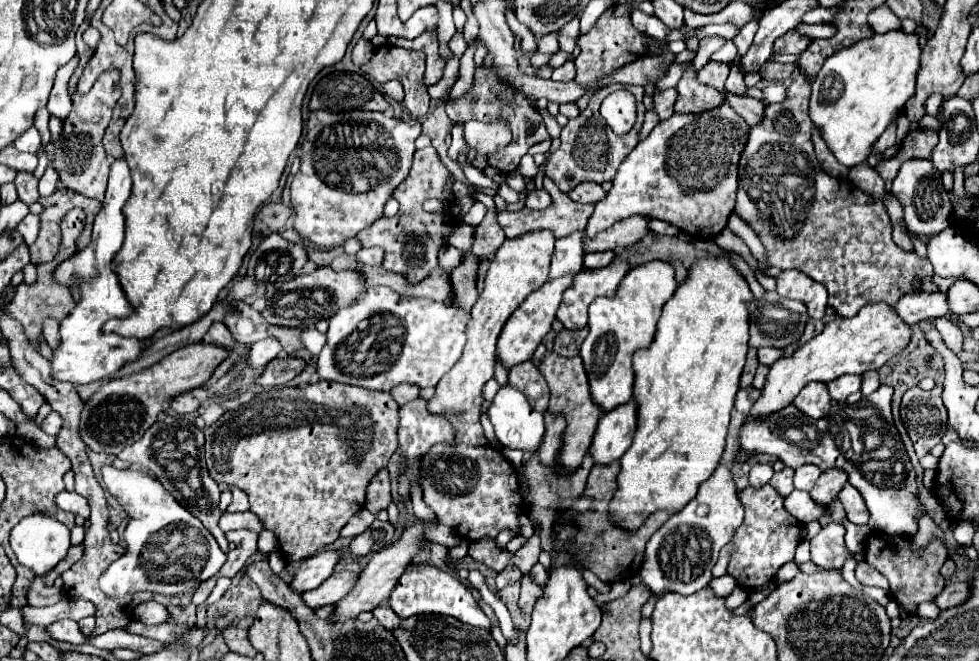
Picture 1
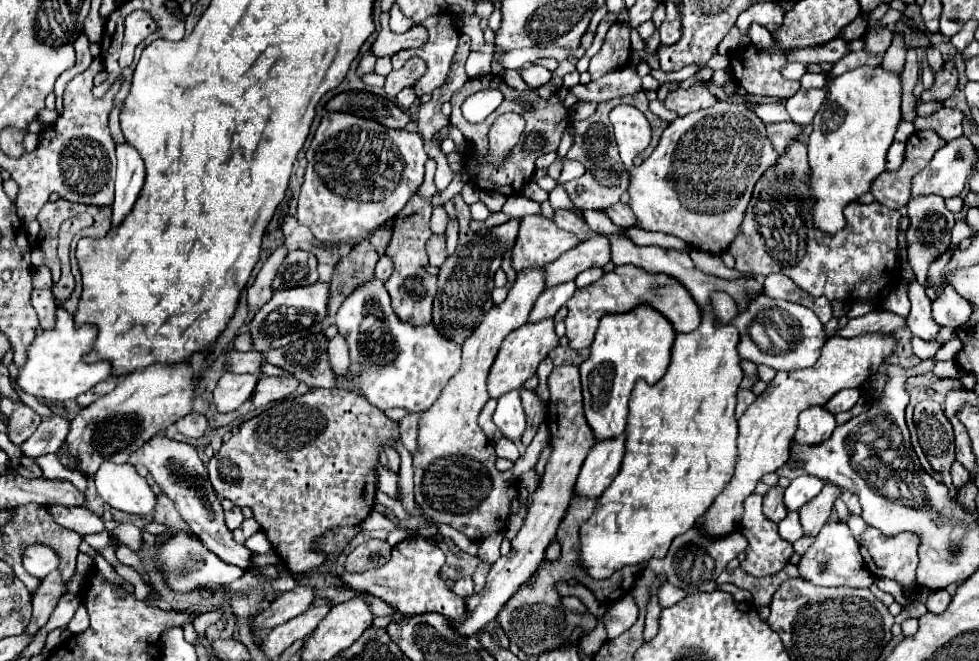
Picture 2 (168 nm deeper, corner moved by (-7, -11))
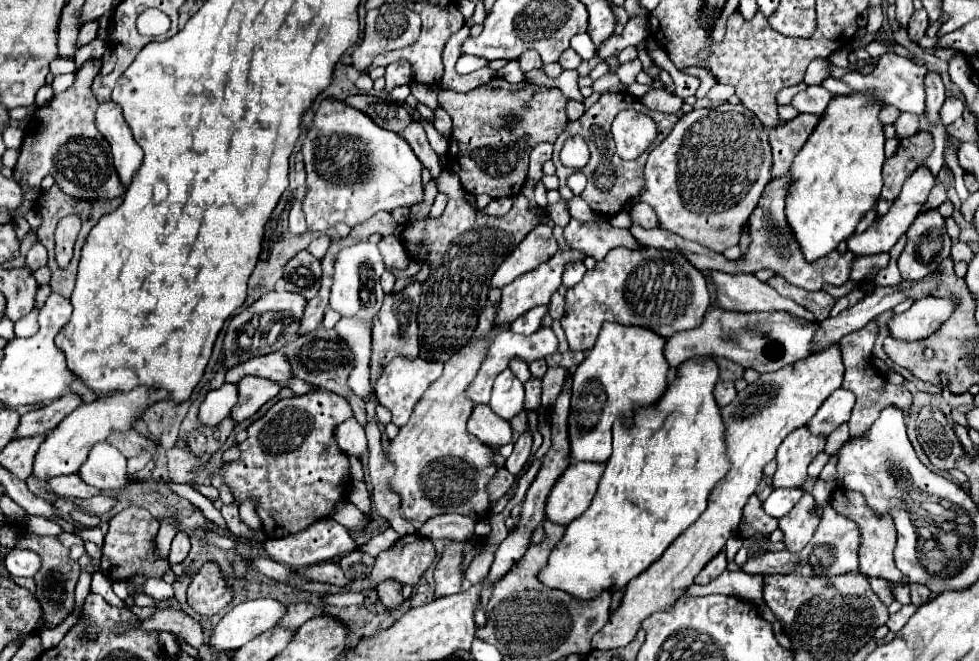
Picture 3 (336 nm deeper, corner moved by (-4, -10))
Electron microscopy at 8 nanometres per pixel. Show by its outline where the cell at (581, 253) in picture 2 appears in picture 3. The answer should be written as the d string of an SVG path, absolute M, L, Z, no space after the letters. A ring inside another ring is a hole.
M567 249L567 251L559 251L557 255L553 255L549 261L541 263L537 269L517 277L513 283L503 287L503 297L501 297L501 305L497 311L497 323L513 323L519 315L523 315L525 311L537 307L537 305L545 305L549 303L551 295L561 287L561 277L565 273L565 267L573 261L585 261L585 253L577 251L577 249Z

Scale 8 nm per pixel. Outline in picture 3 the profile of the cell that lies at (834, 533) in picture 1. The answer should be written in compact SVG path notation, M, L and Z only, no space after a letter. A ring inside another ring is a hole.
M817 479L811 492L817 506L821 508L821 523L813 535L813 539L805 545L801 553L765 553L759 557L749 557L747 563L743 565L745 573L759 573L759 575L771 575L771 573L797 573L797 575L823 575L823 577L835 577L835 575L845 575L845 573L859 573L859 563L857 563L857 545L859 545L859 531L853 521L847 517L839 515L829 504L829 498L837 488L835 481L825 482Z

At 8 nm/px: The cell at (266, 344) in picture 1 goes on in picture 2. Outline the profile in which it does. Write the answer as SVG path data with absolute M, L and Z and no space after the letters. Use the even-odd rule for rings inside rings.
M226 372L214 388L216 412L226 414L226 412L236 410L242 402L246 402L252 396L252 390L254 390L256 382L258 382L256 376Z

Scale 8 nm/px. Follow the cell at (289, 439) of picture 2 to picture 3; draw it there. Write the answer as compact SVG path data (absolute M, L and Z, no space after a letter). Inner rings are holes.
M313 389L305 395L295 395L277 401L261 419L247 427L247 439L239 443L239 459L223 465L221 479L231 489L237 503L253 499L257 503L257 515L263 523L263 533L269 539L281 539L295 535L319 519L327 519L333 509L349 499L349 459L337 445L335 429L343 421L353 417L353 409L341 395L325 389Z

